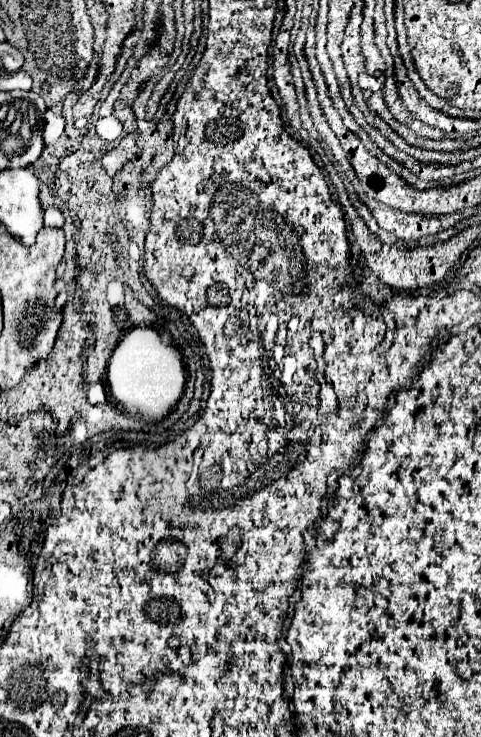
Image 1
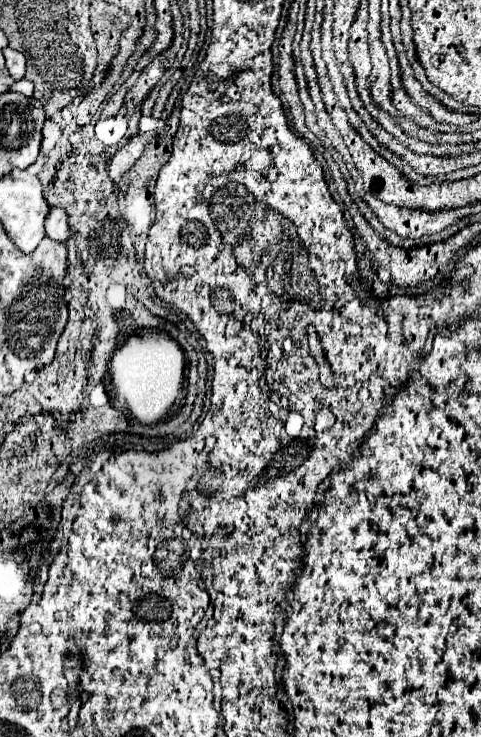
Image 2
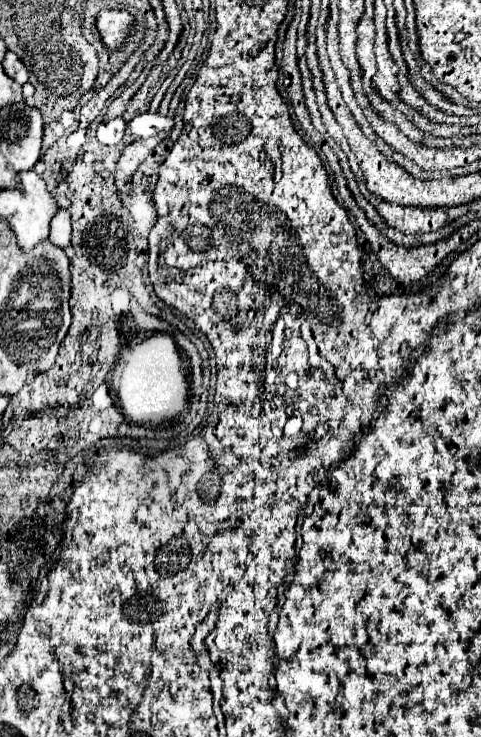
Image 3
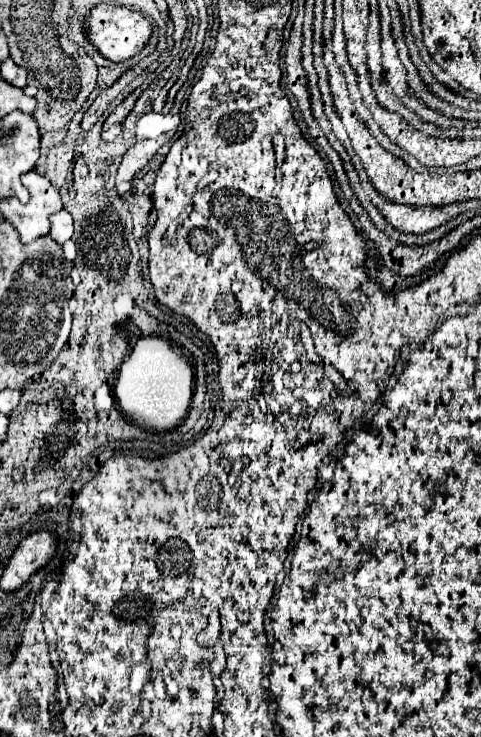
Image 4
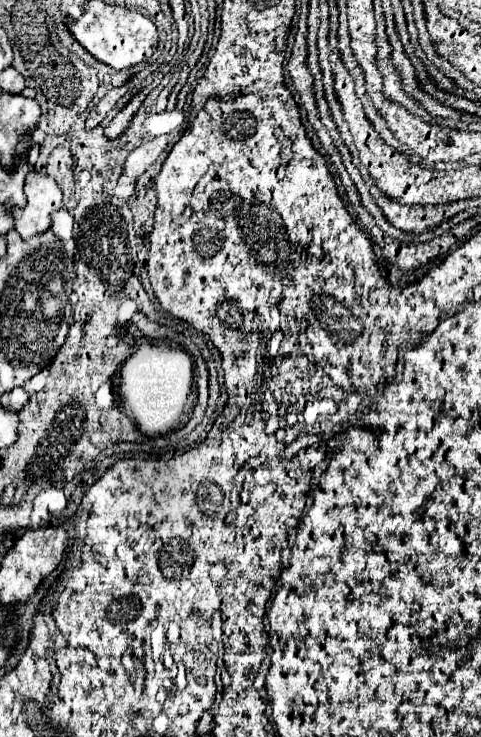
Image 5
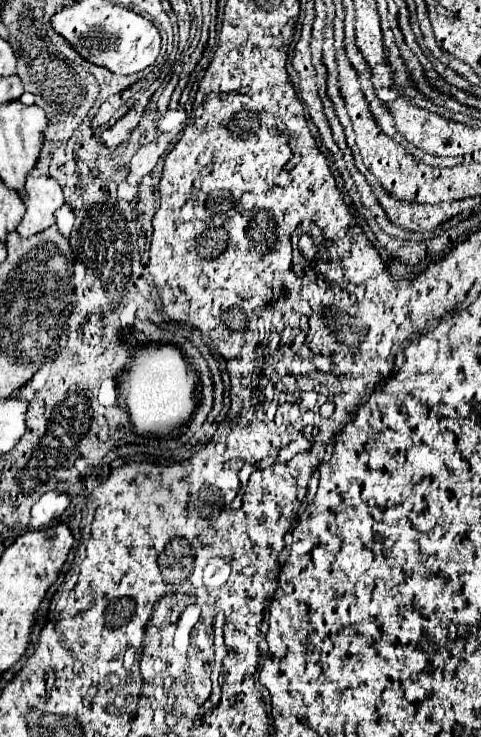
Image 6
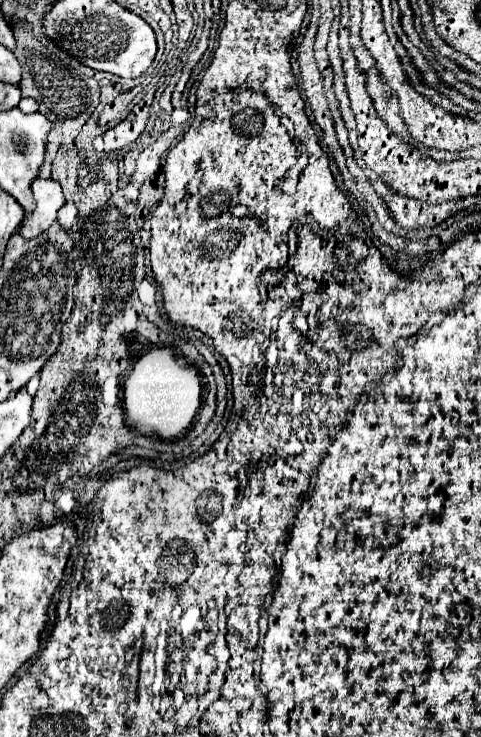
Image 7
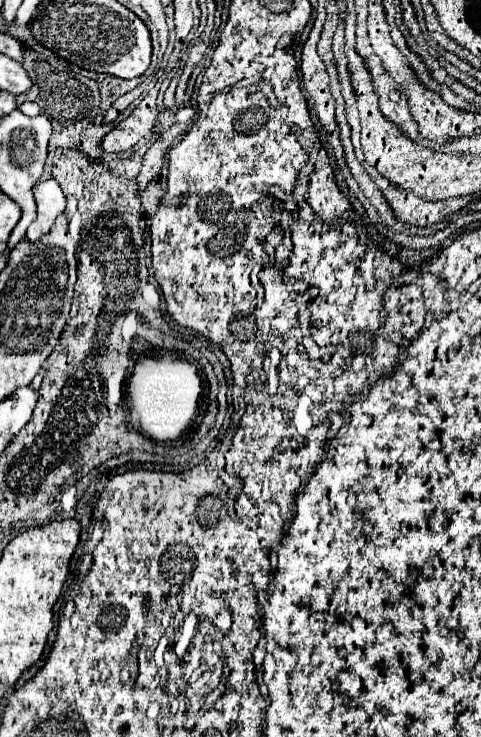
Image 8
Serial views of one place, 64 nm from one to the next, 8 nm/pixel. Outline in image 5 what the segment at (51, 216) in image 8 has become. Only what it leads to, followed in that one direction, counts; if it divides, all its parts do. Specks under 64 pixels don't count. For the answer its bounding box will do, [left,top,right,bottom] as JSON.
[12,170,62,238]

